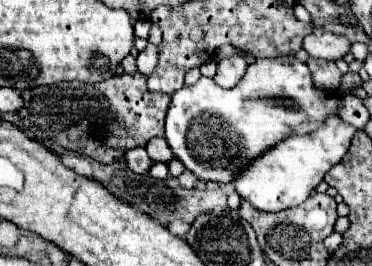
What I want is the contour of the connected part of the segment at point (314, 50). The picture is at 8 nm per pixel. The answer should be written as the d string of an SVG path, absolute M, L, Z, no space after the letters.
M319 27L303 39L303 49L311 57L321 57L321 59L335 61L335 59L341 59L345 53L349 53L351 43L341 35L335 35L331 31L325 31L323 27Z

